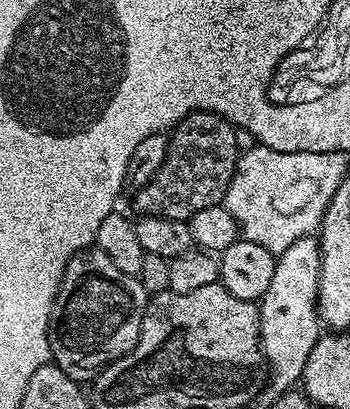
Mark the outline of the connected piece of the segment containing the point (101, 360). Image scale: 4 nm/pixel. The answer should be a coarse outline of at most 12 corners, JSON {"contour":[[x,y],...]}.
{"contour":[[97,247],[76,252],[49,315],[68,376],[133,350],[147,293]]}

